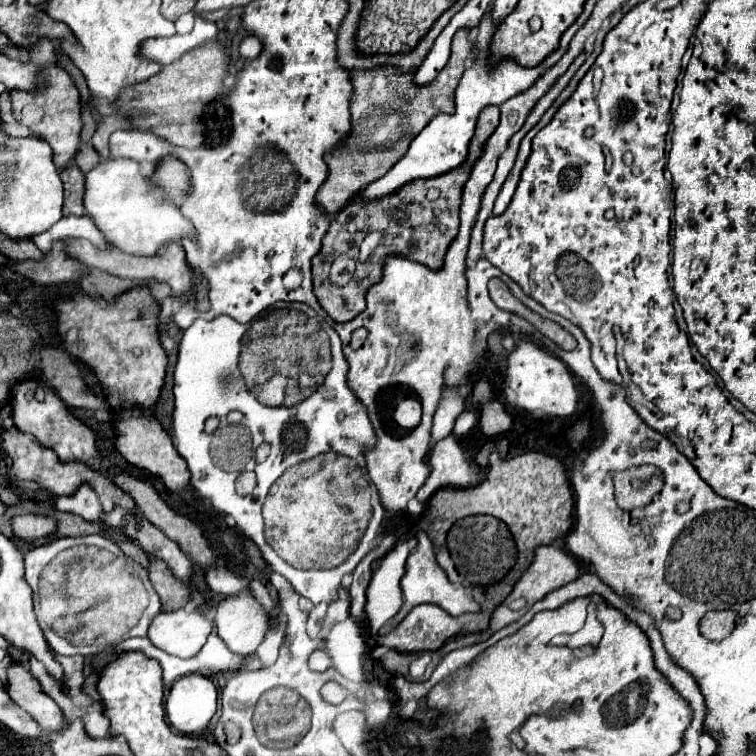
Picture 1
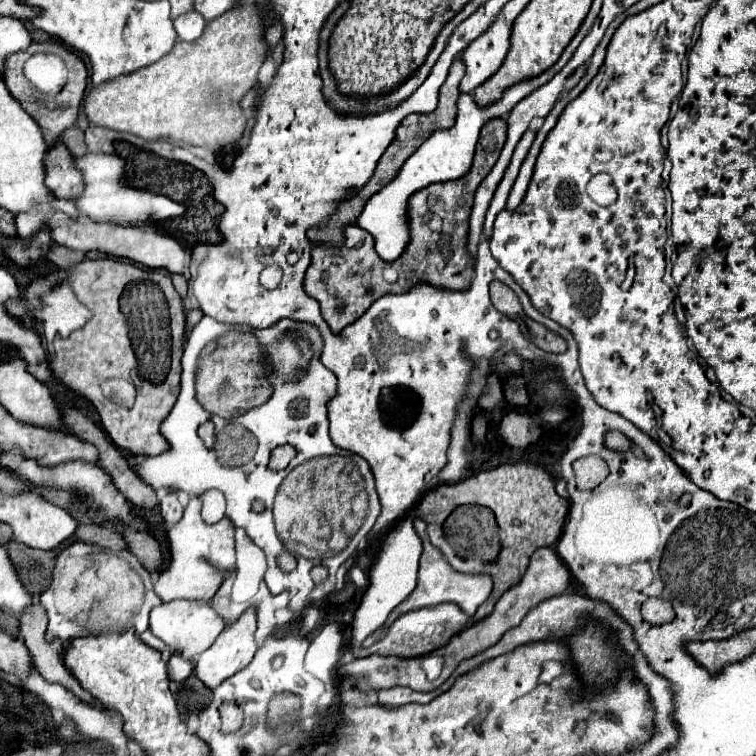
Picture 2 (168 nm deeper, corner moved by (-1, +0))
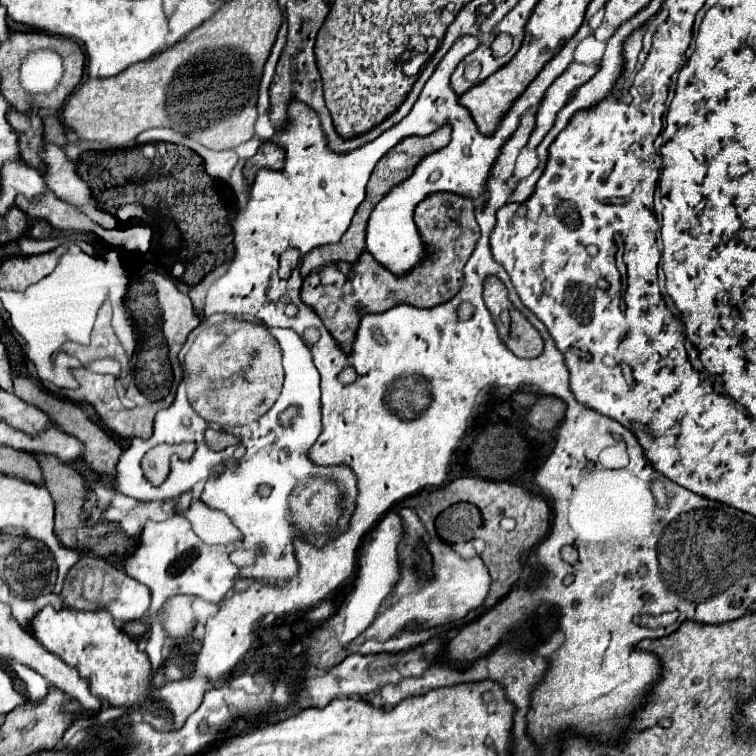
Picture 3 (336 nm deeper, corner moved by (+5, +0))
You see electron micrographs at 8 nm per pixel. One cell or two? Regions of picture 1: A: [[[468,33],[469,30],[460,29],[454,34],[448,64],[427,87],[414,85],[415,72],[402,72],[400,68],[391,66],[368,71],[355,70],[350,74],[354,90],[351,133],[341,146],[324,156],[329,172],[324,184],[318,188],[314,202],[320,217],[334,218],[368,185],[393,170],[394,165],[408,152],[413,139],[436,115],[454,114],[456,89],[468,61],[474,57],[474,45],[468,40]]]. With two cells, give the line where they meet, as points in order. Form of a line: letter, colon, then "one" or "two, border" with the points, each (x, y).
A: one

